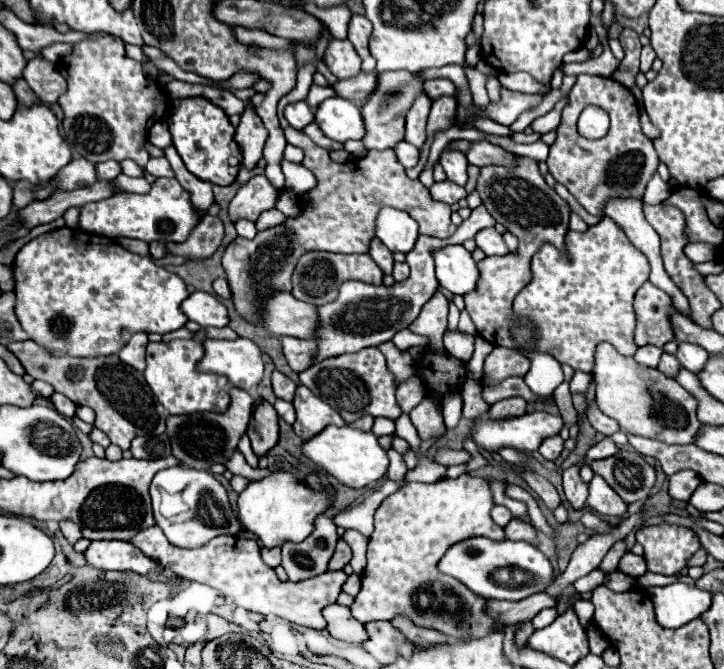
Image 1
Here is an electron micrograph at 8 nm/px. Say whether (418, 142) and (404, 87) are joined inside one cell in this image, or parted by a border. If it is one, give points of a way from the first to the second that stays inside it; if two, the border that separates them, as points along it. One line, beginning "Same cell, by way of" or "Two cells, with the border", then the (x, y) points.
Two cells, with the border (405, 140), (405, 126), (408, 111), (411, 109), (413, 100), (418, 96), (418, 93), (423, 88)

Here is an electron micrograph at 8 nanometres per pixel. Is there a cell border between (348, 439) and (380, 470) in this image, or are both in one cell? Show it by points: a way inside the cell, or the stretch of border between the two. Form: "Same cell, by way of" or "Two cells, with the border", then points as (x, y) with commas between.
Same cell, by way of (364, 459)

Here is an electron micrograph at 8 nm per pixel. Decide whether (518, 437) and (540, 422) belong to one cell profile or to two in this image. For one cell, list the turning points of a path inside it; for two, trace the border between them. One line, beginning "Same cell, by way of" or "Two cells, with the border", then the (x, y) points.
Same cell, by way of (530, 428)

